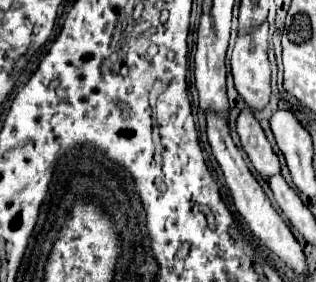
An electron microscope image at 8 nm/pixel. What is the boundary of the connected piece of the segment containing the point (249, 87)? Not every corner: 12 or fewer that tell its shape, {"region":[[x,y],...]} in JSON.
{"region":[[268,24],[238,36],[232,76],[252,110],[270,102]]}

